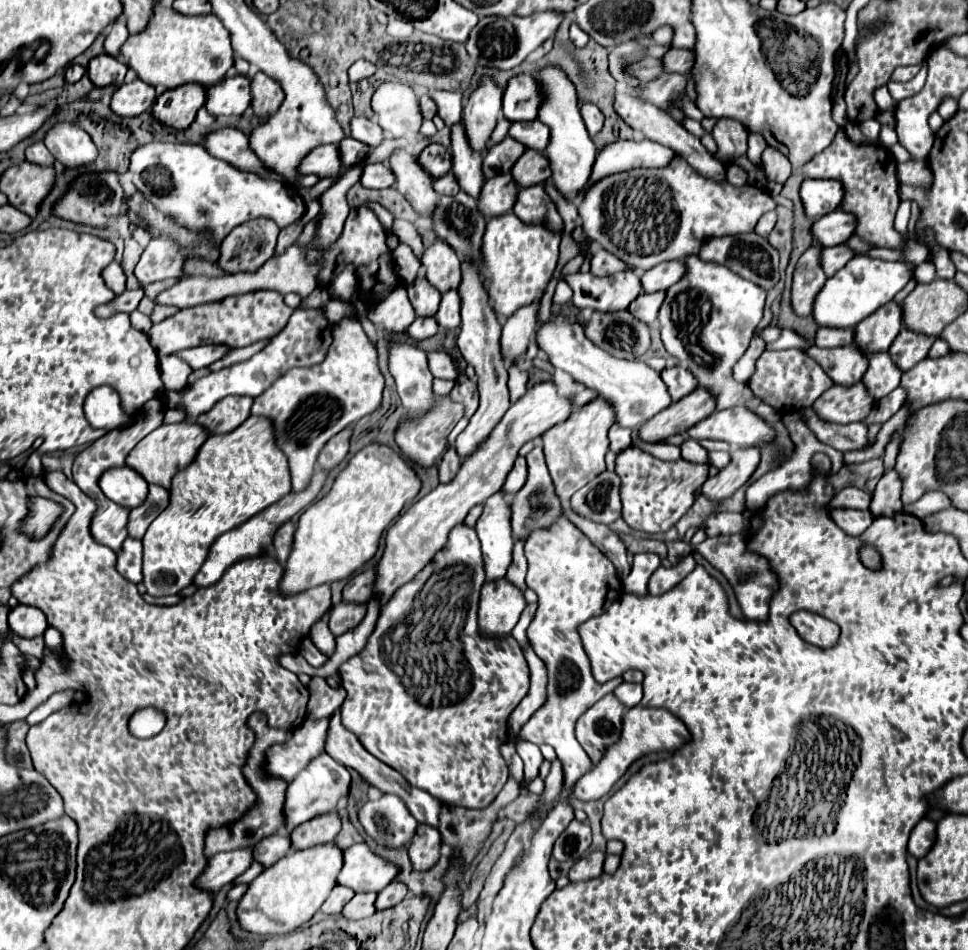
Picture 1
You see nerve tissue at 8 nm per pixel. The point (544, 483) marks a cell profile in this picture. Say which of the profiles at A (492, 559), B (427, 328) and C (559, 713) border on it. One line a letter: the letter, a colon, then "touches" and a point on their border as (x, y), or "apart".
A: touches (510, 522)
B: apart
C: touches (542, 527)

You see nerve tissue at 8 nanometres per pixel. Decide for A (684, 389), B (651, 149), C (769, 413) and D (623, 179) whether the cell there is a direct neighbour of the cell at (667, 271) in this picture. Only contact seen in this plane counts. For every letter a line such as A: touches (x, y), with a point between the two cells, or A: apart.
A: apart
B: apart
C: touches (681, 278)
D: touches (661, 262)

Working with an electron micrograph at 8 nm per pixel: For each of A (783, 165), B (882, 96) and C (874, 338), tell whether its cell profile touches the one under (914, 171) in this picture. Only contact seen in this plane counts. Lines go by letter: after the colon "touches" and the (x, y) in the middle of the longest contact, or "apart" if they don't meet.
A: apart
B: apart
C: apart

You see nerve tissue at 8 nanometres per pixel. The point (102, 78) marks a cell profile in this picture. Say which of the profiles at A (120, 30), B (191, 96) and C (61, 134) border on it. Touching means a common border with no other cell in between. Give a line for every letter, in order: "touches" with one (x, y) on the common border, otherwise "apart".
A: touches (110, 54)
B: apart
C: apart

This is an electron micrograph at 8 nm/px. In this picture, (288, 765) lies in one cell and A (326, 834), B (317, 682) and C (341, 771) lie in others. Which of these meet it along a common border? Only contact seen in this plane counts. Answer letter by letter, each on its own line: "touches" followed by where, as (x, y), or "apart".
A: apart
B: touches (317, 718)
C: touches (306, 766)

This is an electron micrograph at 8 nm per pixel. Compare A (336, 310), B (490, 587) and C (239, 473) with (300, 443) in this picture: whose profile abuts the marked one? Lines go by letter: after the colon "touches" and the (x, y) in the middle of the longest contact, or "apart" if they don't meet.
A: touches (344, 316)
B: apart
C: touches (277, 445)

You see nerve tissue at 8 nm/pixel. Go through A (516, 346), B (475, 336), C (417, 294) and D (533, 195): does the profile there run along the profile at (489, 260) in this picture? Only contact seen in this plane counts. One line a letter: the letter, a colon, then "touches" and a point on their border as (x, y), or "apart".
A: touches (522, 306)
B: touches (492, 304)
C: apart
D: touches (535, 223)

